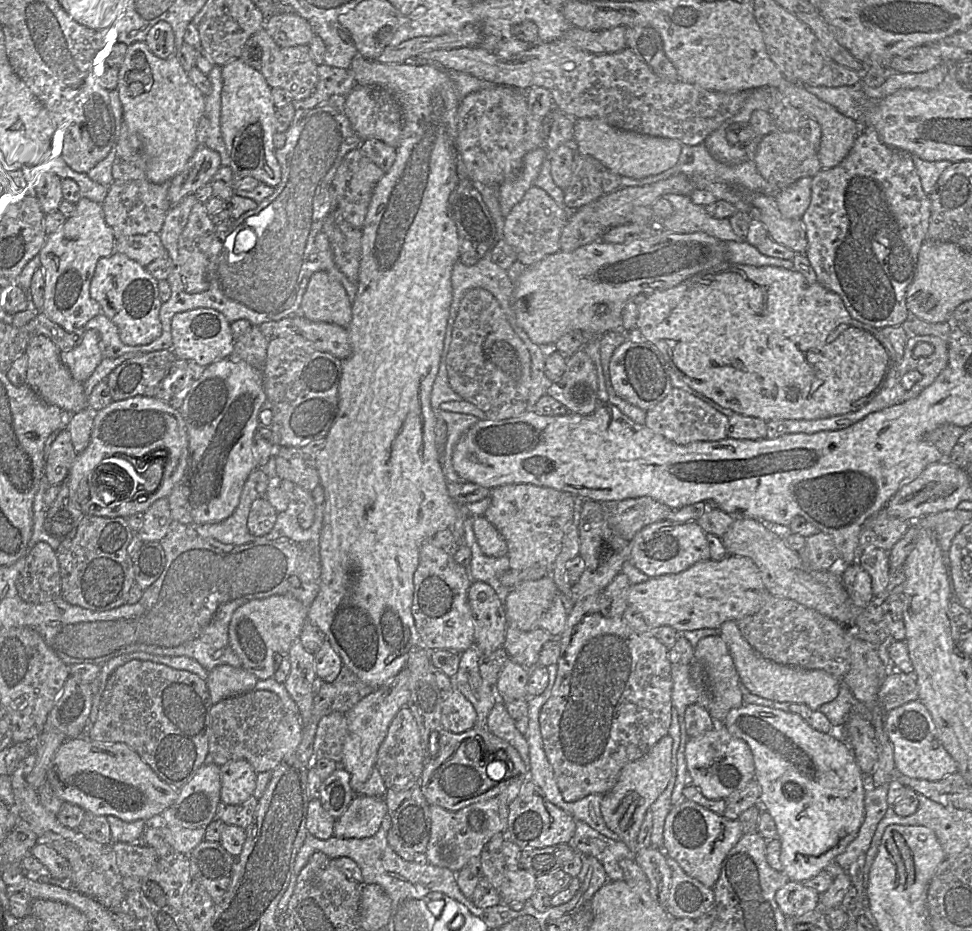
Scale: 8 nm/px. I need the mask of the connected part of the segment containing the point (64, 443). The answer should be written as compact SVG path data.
M67 428L58 432L45 459L44 475L49 485L60 485L69 474L77 453Z

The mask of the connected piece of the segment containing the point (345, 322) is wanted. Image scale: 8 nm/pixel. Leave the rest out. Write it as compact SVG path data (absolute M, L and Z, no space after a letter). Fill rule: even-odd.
M327 272L312 274L298 312L314 322L327 322L347 328L352 318L352 302L344 286Z

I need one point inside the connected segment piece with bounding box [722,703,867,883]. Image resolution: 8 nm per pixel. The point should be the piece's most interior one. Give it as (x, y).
(811, 784)

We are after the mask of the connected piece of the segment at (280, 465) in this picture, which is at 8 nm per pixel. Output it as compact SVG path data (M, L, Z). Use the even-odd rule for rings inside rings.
M277 447L274 457L279 480L289 480L310 492L320 483L317 469L306 464L299 448Z

